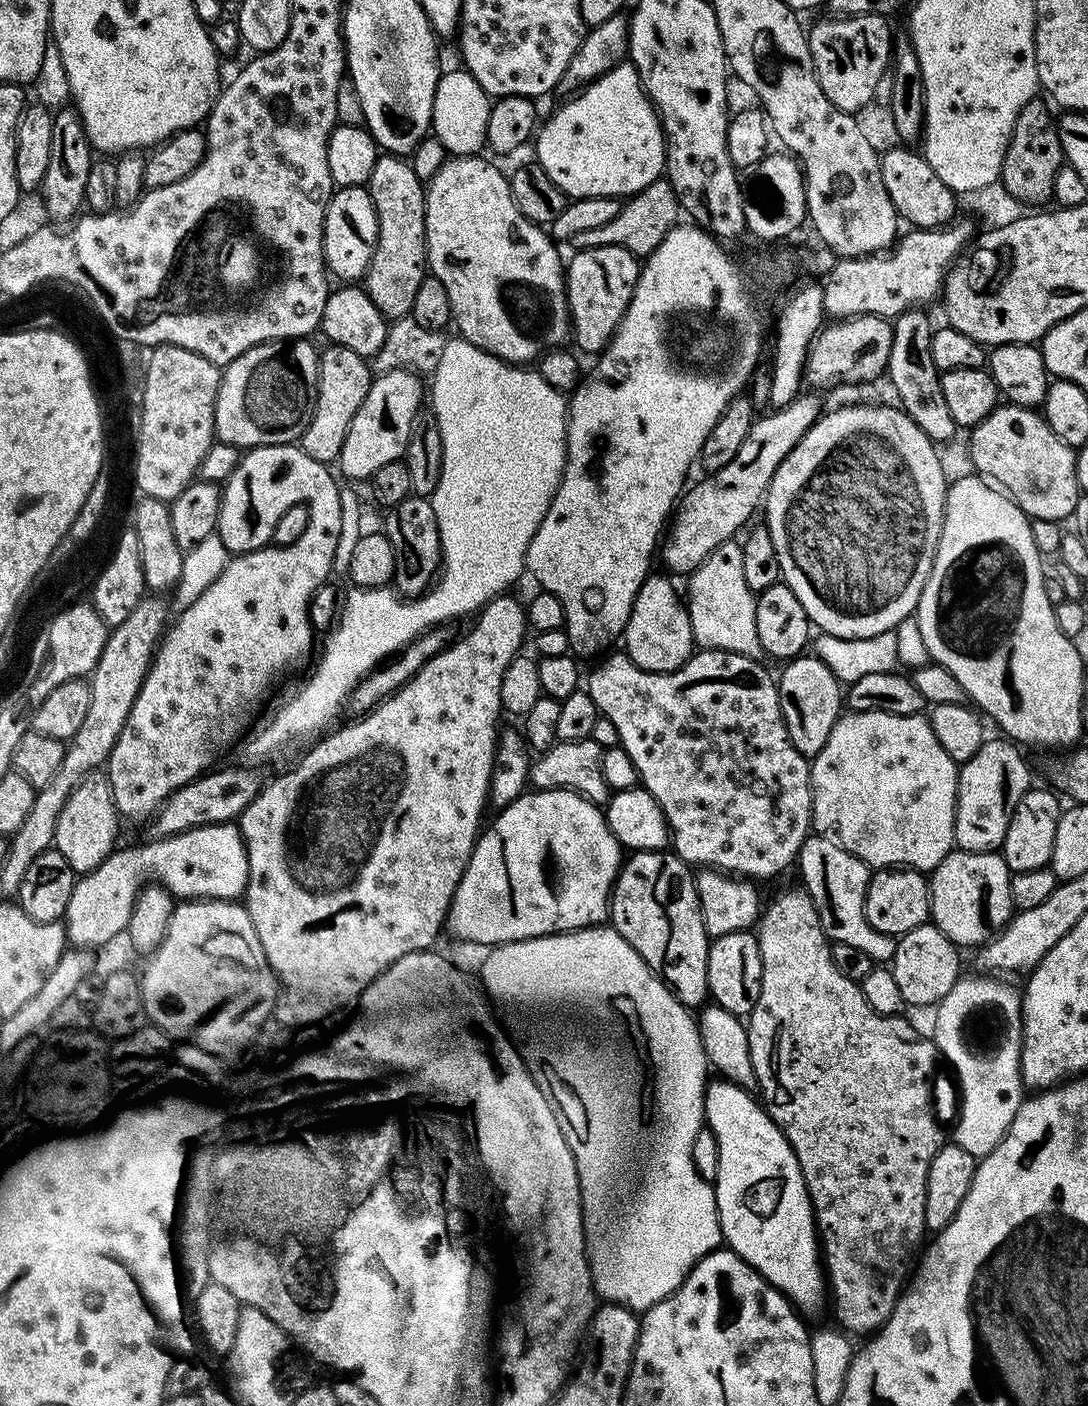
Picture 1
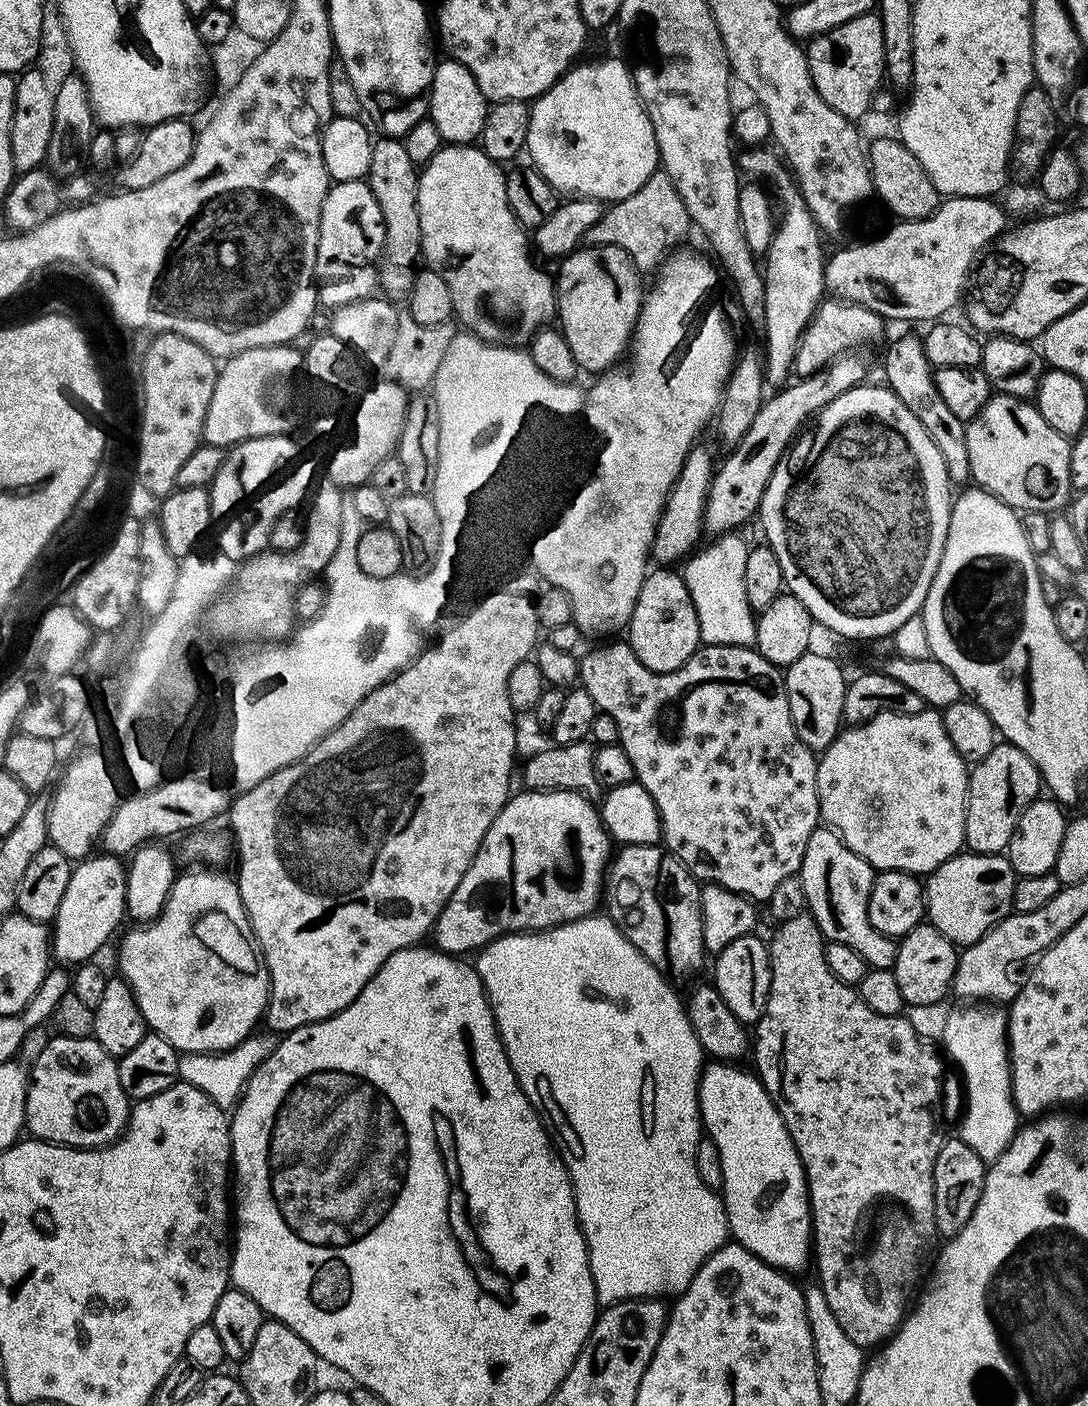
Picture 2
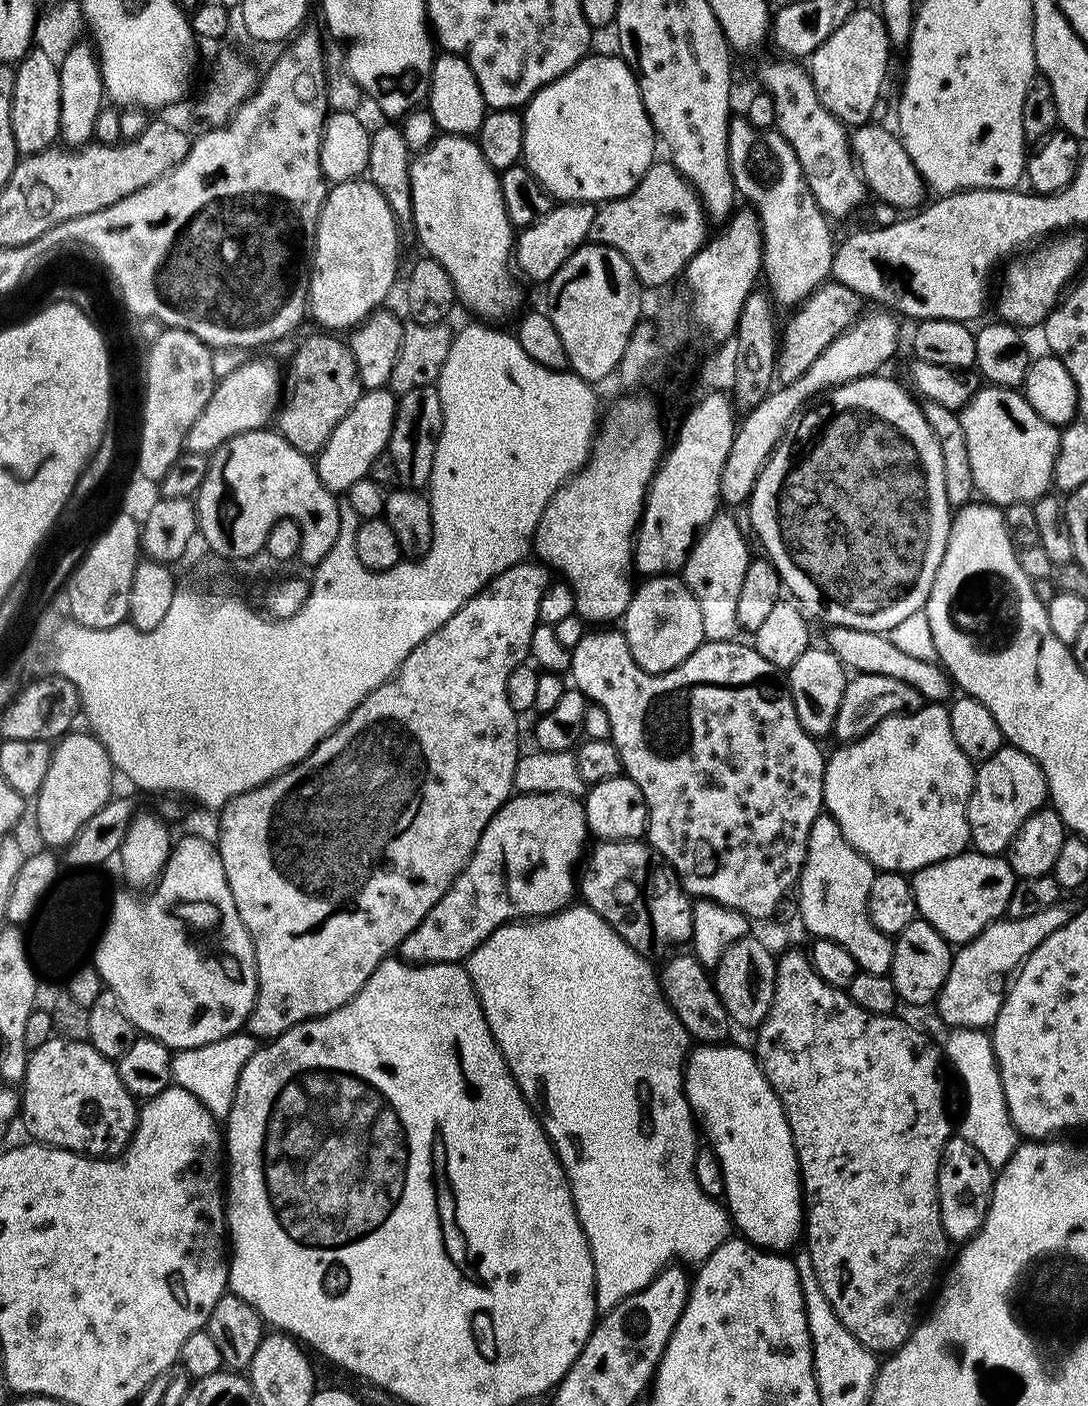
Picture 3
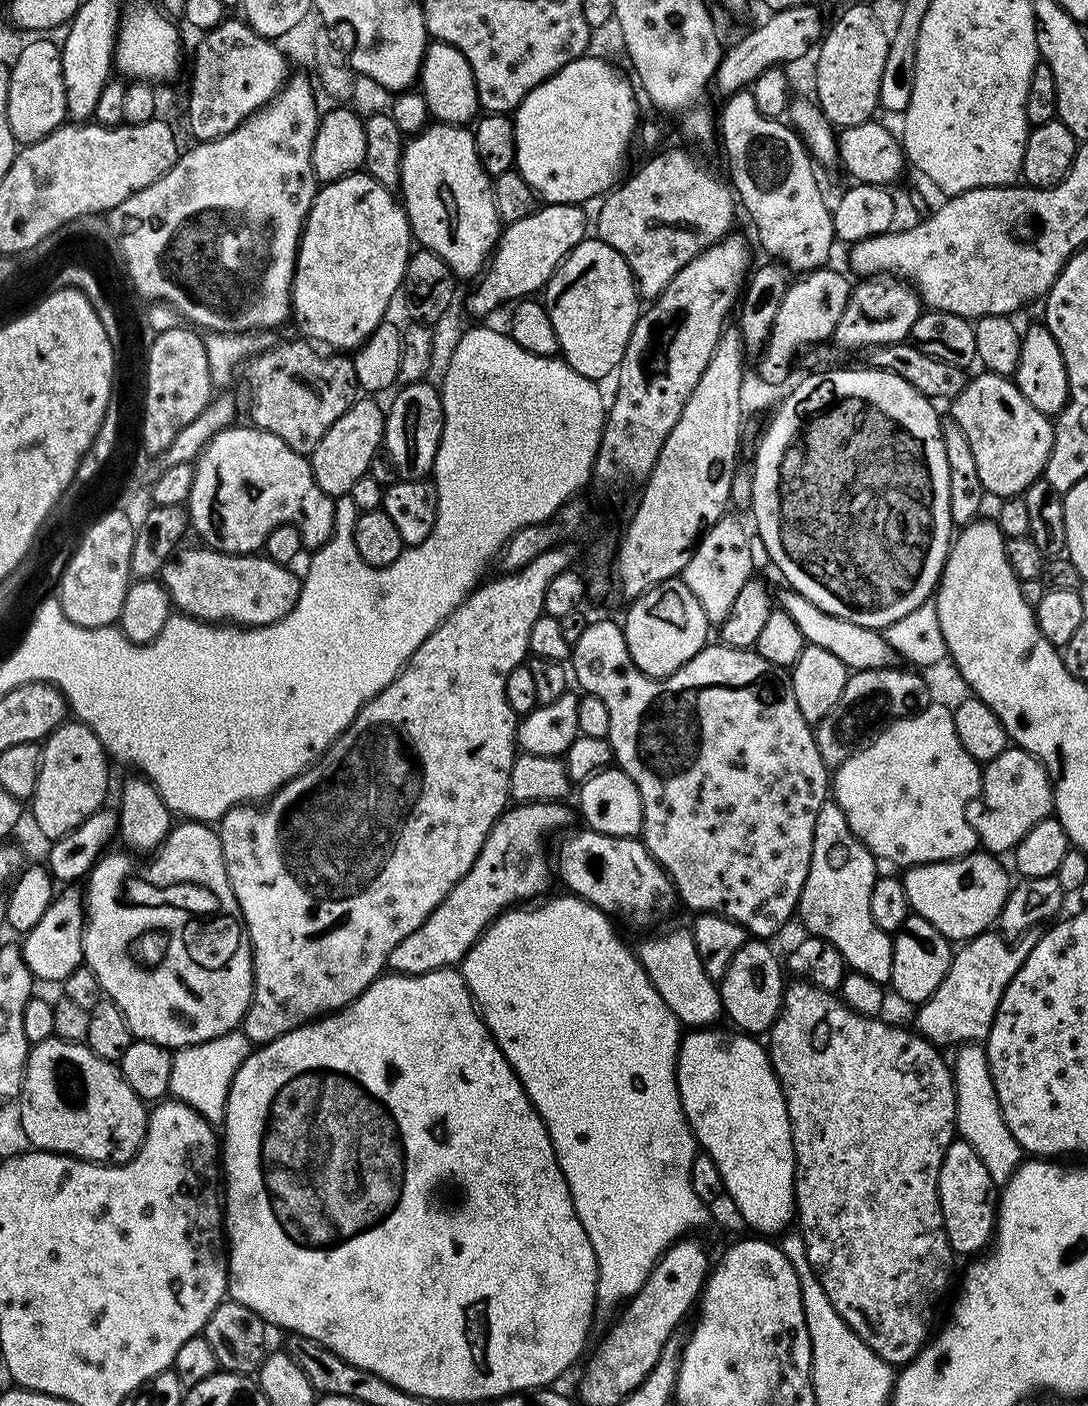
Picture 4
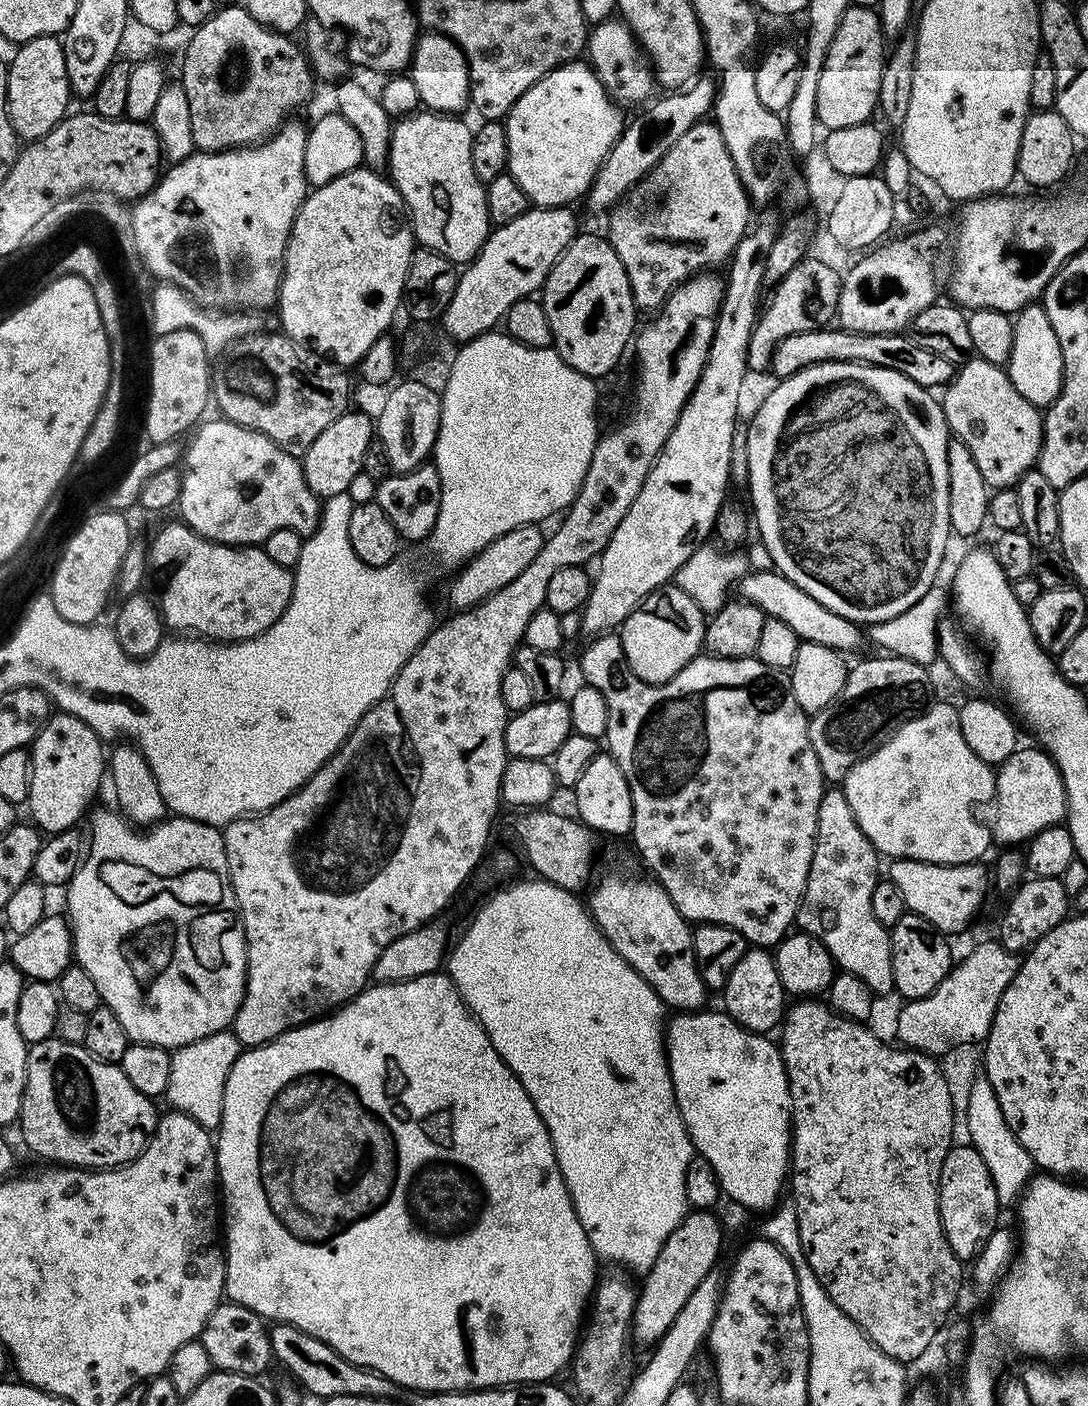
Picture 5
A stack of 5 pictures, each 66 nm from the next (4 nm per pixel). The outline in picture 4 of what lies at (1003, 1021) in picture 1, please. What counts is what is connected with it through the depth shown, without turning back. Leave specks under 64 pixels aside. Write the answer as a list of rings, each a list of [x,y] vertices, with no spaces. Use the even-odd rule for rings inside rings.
[[[979,1043],[963,1045],[954,1060],[954,1087],[956,1090],[956,1130],[970,1146],[974,1146],[978,1158],[990,1170],[993,1185],[1003,1186],[1016,1173],[1022,1162],[1020,1144],[1004,1125],[1002,1110],[998,1106],[998,1094],[990,1074],[987,1051]]]

